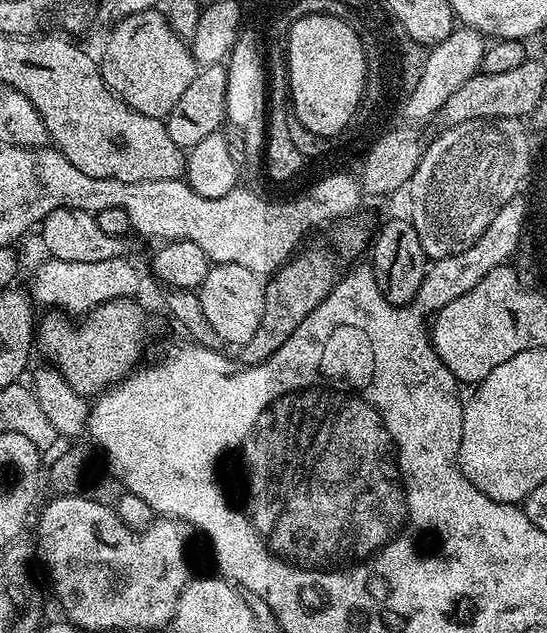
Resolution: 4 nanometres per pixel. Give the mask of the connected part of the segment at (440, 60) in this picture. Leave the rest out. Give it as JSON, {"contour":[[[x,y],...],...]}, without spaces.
{"contour":[[[468,26],[454,27],[453,33],[443,42],[432,45],[428,49],[426,65],[419,75],[418,85],[411,91],[409,96],[404,97],[406,121],[425,120],[428,116],[433,117],[440,111],[443,102],[463,86],[471,77],[481,72],[483,54],[487,47],[486,37],[480,32]]]}

